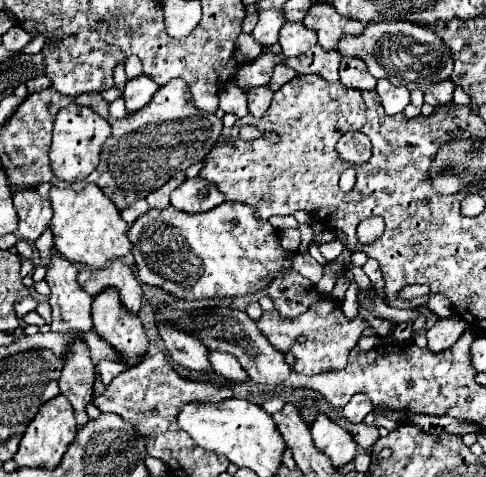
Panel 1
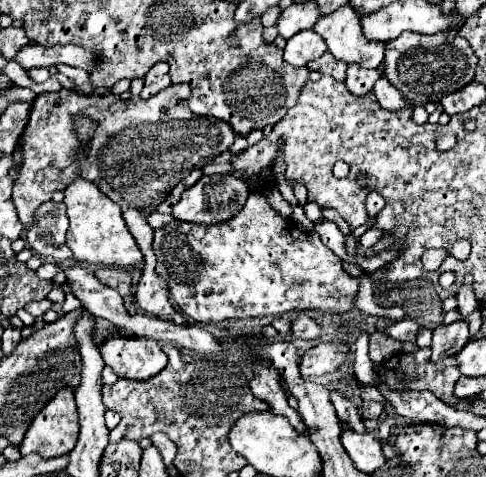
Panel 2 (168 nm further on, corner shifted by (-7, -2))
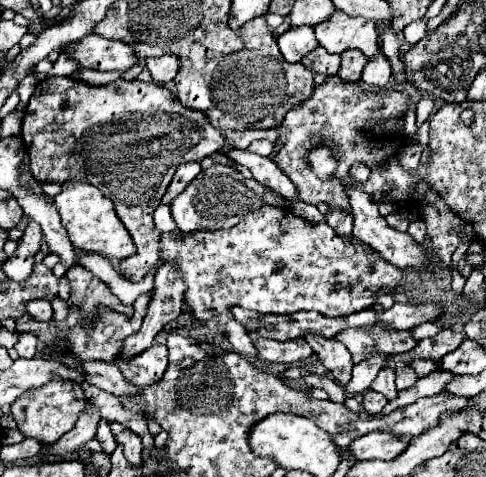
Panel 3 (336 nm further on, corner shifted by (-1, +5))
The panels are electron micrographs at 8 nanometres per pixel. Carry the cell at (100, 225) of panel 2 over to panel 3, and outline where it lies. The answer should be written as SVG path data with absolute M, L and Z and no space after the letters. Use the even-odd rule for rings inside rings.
M65 182L63 192L55 196L57 210L61 212L61 222L65 230L69 232L71 244L85 252L95 252L105 258L123 260L127 256L133 256L135 244L123 226L123 222L117 218L113 210L113 202L103 196L101 190L97 190L93 184L87 182Z

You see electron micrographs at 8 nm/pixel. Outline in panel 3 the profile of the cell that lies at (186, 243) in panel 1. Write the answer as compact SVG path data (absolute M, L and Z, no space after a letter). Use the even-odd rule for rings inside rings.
M265 206L259 208L257 212L251 212L249 216L245 216L245 220L241 220L237 226L229 228L229 230L221 230L221 232L193 232L193 236L185 236L183 238L175 238L175 234L161 234L161 258L165 262L175 262L183 280L185 280L185 302L191 308L191 314L197 320L211 320L223 312L229 312L233 306L241 306L241 308L249 308L255 310L259 314L293 314L299 310L315 310L327 318L337 318L337 316L349 316L353 312L361 312L361 310L369 310L375 304L377 294L383 290L385 294L393 294L393 290L399 286L399 280L403 276L403 270L389 264L385 258L381 258L379 252L375 252L373 248L369 248L365 242L357 240L357 238L343 238L337 236L337 232L327 226L325 222L321 224L311 224L299 216L295 216L293 212L287 212L283 208L275 208L275 206Z

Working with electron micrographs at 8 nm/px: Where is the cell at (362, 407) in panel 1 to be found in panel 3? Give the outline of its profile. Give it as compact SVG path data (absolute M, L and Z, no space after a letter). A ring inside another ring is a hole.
M367 390L365 394L363 394L363 408L369 412L369 414L373 414L373 416L377 416L377 414L381 414L381 410L385 408L385 404L387 404L389 400L383 396L383 394L379 394L379 392L373 392L373 390Z

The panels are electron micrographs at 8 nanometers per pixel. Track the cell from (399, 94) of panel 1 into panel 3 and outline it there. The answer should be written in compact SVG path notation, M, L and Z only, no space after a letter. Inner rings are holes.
M379 50L375 56L369 58L365 70L363 70L363 82L373 88L385 88L391 78L391 66L385 54Z

